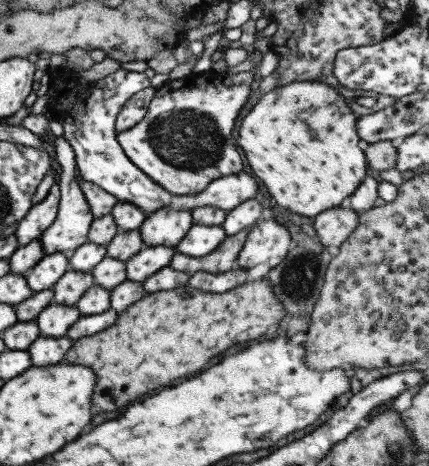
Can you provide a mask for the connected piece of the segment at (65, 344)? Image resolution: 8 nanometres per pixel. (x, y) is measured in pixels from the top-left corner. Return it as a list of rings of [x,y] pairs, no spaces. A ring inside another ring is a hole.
[[[66,335],[63,337],[37,337],[32,341],[26,351],[29,353],[33,367],[47,367],[55,365],[64,359],[65,352],[71,347],[73,341]]]

